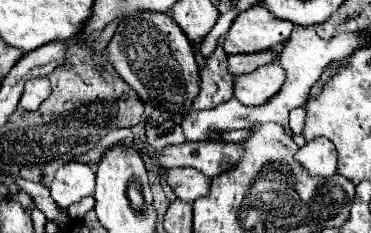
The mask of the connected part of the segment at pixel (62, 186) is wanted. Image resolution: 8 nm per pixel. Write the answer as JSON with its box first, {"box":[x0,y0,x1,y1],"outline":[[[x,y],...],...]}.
{"box":[51,160,95,208],"outline":[[[75,160],[65,162],[57,170],[55,180],[51,184],[51,196],[61,208],[71,206],[73,202],[85,196],[91,196],[93,192],[95,192],[93,170],[87,164],[81,164]]]}

